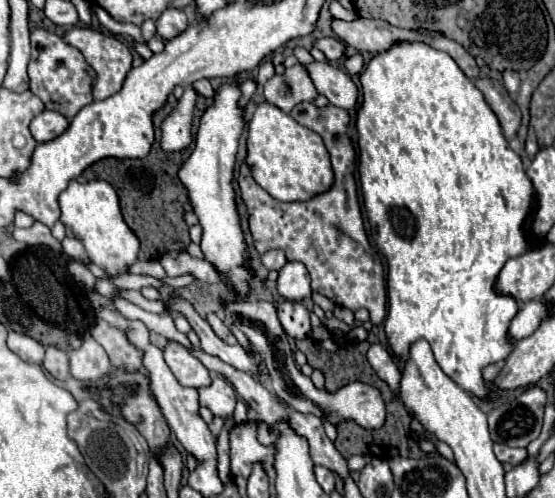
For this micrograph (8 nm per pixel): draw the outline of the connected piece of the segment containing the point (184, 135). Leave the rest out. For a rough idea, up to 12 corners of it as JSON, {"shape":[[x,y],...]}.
{"shape":[[184,89],[162,121],[160,147],[182,151],[192,141],[196,91]]}

